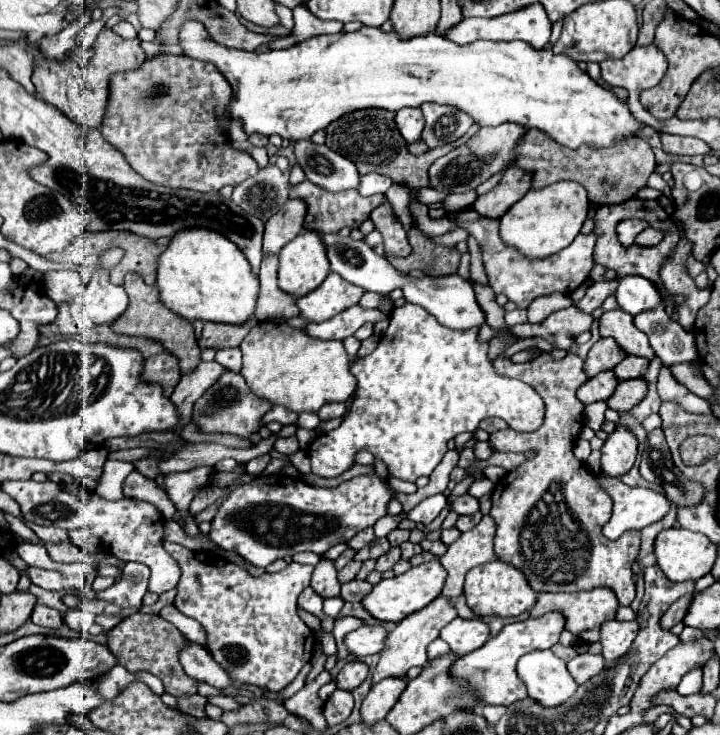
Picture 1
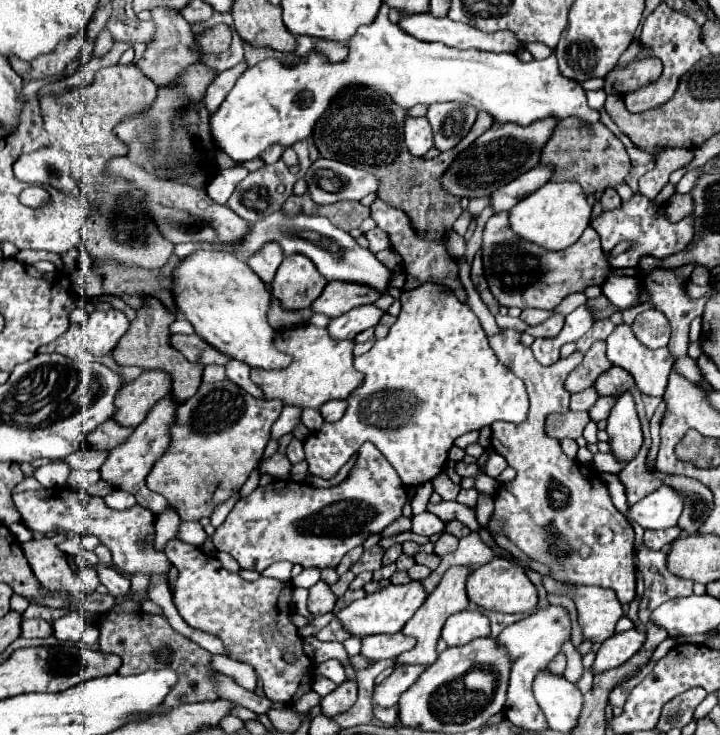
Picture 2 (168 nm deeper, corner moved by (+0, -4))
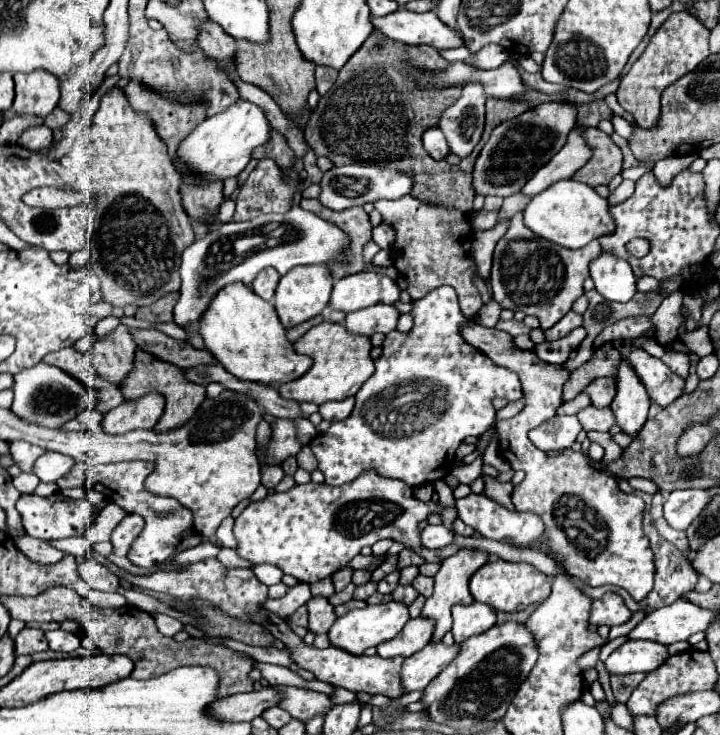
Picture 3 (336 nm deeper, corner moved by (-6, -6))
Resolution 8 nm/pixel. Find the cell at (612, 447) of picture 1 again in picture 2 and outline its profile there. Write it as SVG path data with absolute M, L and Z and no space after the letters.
M623 393L617 399L617 405L607 419L607 433L611 453L617 461L629 463L639 453L643 445L643 433L631 393Z

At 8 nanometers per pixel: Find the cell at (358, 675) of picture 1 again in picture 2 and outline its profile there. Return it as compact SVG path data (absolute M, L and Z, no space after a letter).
M347 679L341 685L337 685L335 691L331 691L329 695L323 697L323 701L321 701L323 713L327 717L333 717L333 715L337 715L337 713L347 711L349 707L353 707L353 703L357 701L357 689L359 689L357 681L351 681L351 679Z

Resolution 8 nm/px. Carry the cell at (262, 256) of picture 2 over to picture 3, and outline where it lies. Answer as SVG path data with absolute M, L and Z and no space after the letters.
M265 269L265 271L259 273L259 277L253 281L251 289L253 289L253 293L257 293L261 299L271 301L273 295L275 295L277 283L279 283L279 273L275 273L275 269Z

